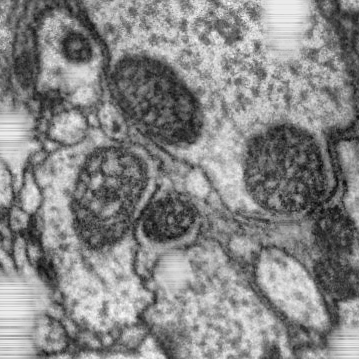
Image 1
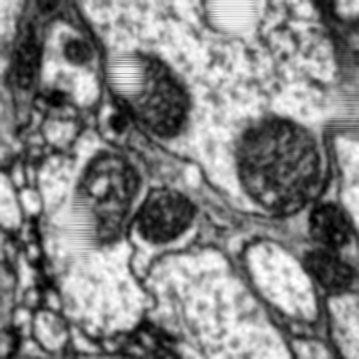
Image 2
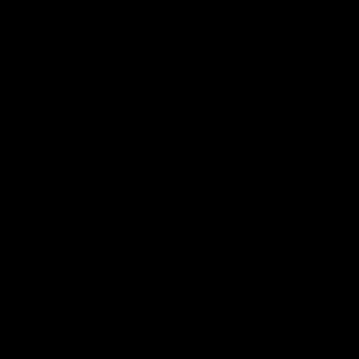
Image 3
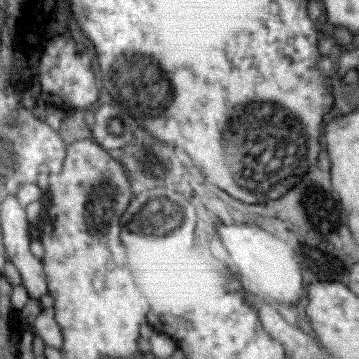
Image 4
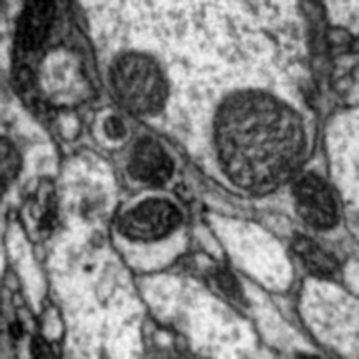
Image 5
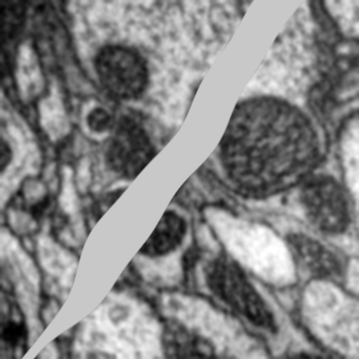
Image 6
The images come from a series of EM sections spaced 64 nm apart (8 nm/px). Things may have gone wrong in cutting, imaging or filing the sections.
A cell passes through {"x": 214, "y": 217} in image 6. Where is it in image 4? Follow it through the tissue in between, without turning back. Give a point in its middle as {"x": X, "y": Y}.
{"x": 258, "y": 255}

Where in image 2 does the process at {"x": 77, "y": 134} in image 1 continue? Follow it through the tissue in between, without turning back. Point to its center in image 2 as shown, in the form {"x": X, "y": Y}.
{"x": 61, "y": 134}

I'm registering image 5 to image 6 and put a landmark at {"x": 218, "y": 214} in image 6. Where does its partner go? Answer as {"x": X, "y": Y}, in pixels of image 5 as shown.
{"x": 211, "y": 209}

